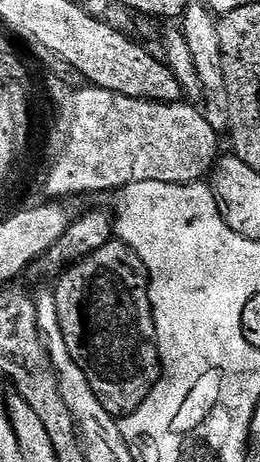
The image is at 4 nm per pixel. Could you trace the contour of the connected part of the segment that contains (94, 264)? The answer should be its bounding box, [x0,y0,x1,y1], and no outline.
[53,239,161,419]

